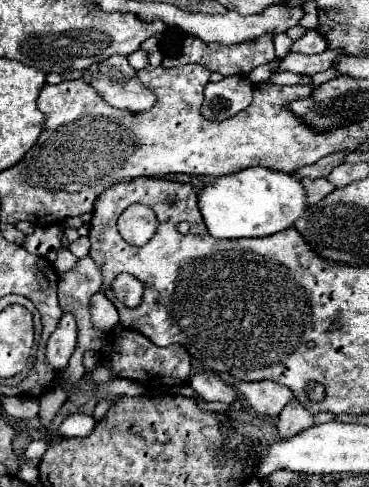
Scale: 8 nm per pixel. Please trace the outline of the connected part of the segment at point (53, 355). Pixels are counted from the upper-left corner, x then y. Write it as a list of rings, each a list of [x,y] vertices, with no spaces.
[[[63,314],[59,328],[51,334],[45,348],[45,360],[55,372],[63,372],[77,346],[77,324],[71,314]]]

